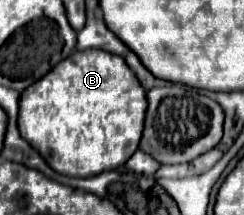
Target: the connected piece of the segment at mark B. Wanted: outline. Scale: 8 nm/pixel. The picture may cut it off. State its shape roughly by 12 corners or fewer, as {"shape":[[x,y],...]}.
{"shape":[[82,50],[20,94],[18,130],[58,174],[138,150],[146,90]]}

